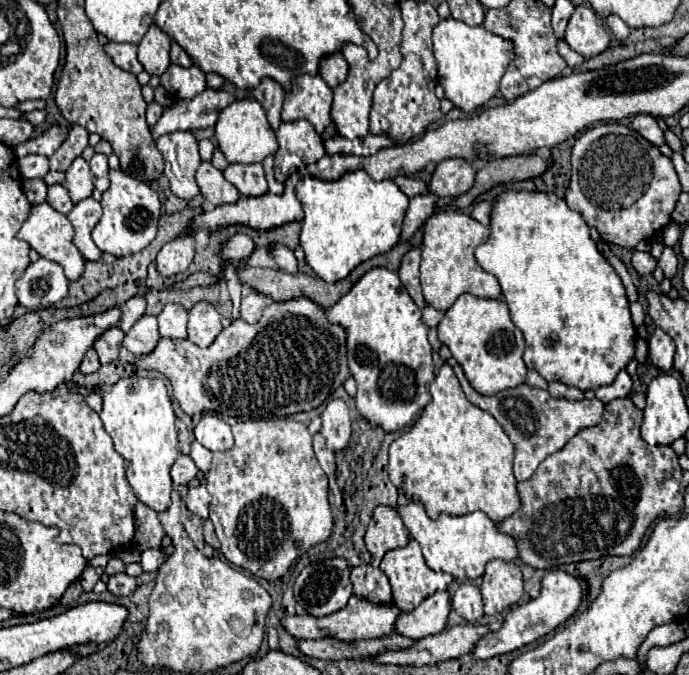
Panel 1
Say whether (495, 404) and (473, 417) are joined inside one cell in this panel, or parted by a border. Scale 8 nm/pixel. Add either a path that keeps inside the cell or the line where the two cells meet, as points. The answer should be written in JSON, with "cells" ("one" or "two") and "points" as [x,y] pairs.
{"cells":"two","points":[[453,368],[466,399],[472,405],[482,409],[482,411],[490,413],[498,421],[504,433],[508,435],[510,441],[514,444],[515,456]]}

